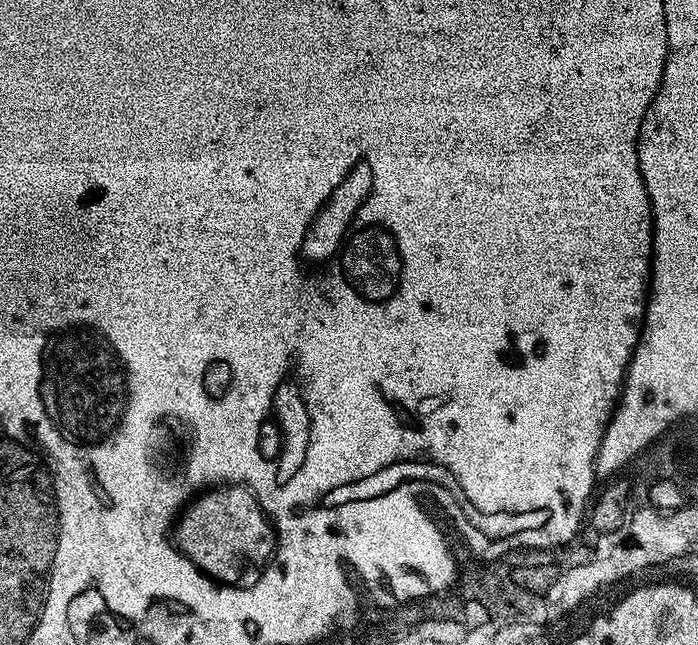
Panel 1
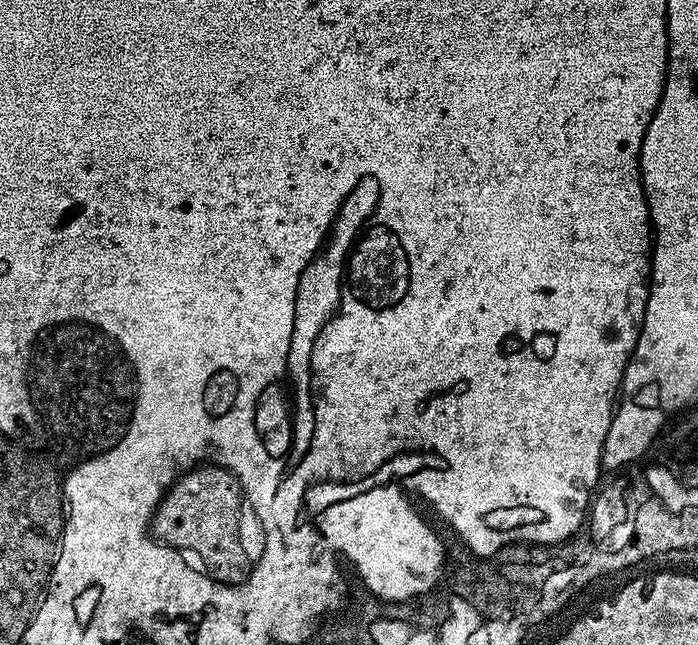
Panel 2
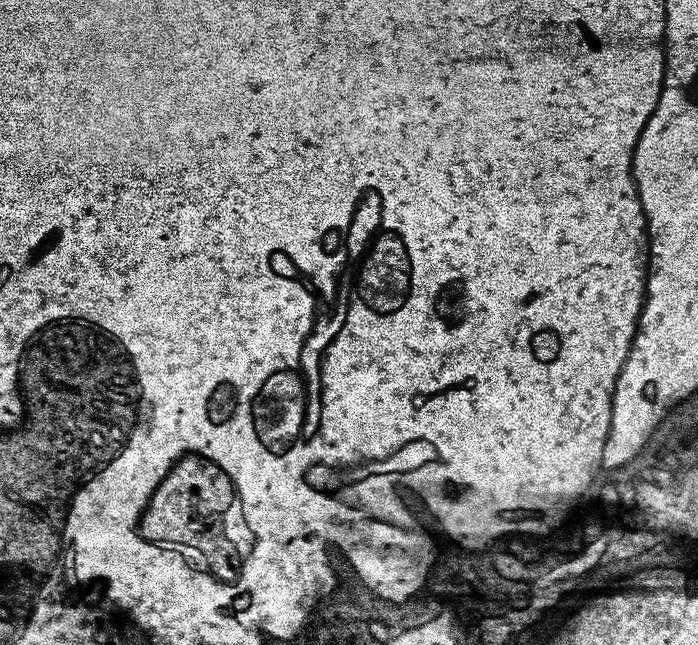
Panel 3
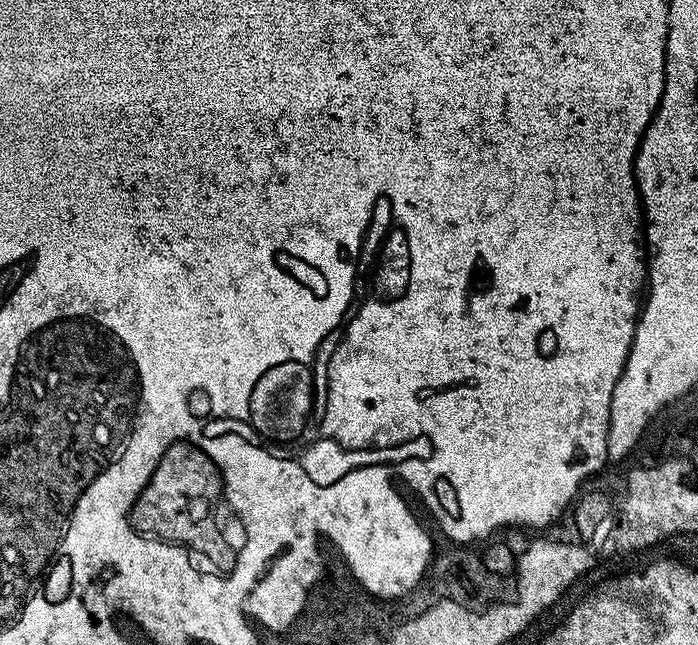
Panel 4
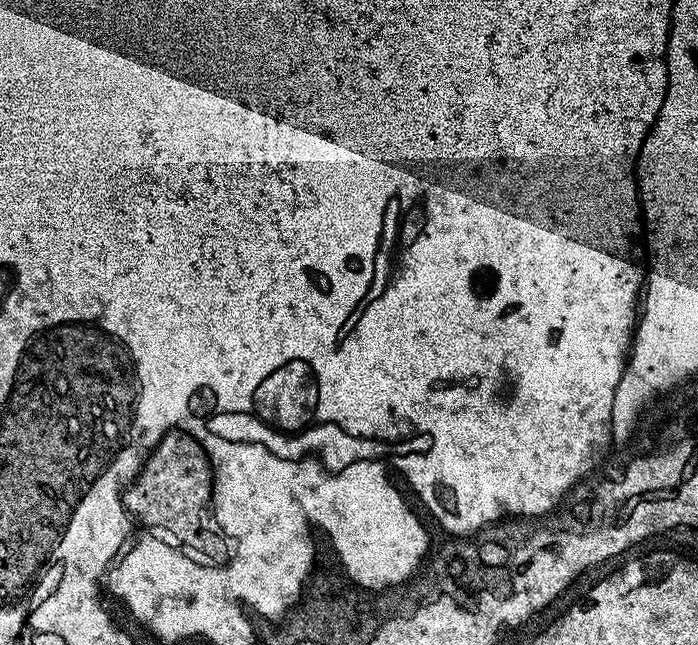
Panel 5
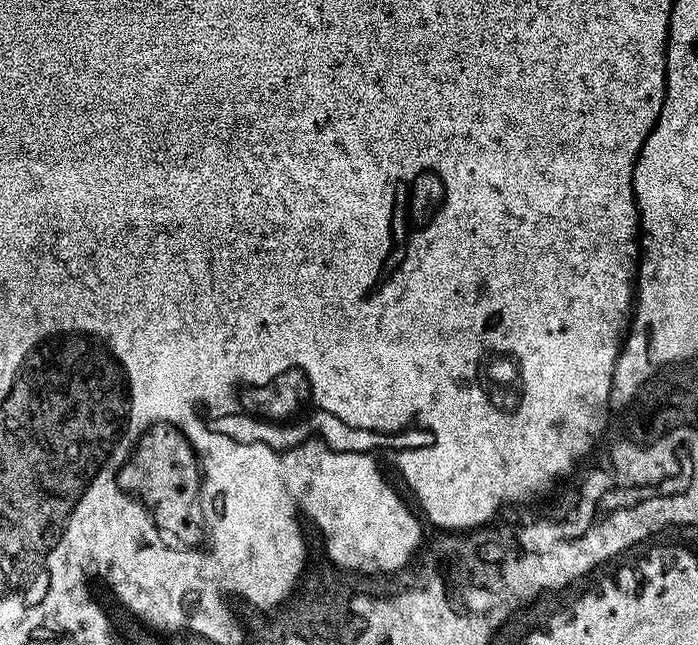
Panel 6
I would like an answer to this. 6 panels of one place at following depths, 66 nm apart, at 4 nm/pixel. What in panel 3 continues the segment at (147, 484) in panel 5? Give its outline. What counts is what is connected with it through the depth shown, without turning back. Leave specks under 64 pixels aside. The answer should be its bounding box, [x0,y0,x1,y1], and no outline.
[145,456,248,520]

